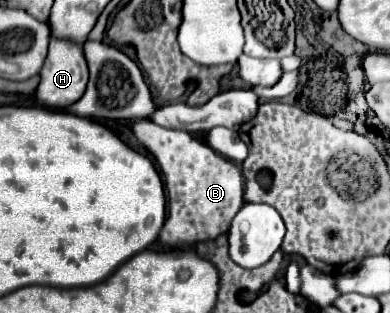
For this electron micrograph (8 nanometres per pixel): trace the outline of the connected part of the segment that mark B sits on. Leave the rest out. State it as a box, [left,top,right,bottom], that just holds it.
[133,120,243,248]

